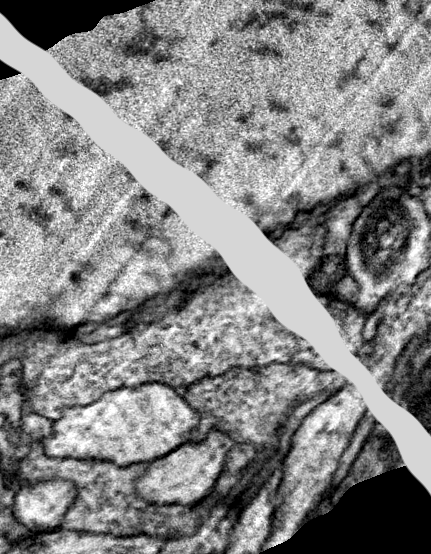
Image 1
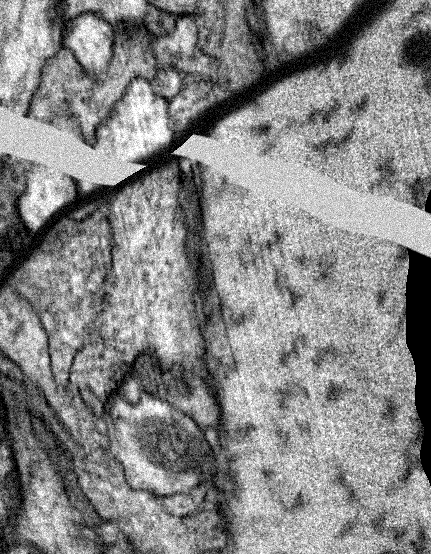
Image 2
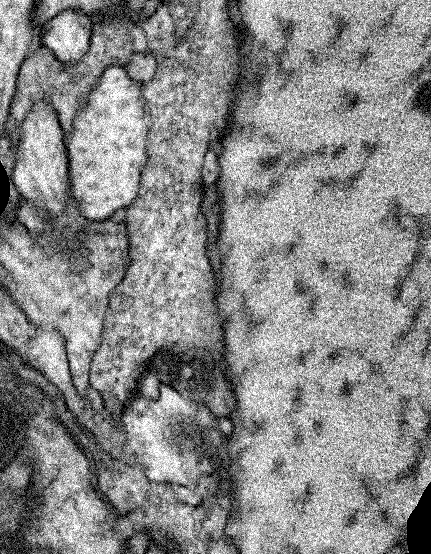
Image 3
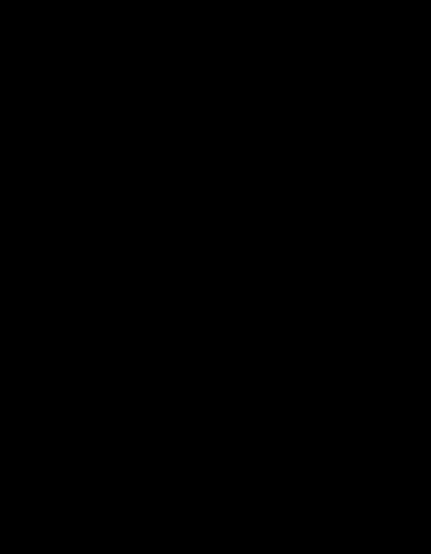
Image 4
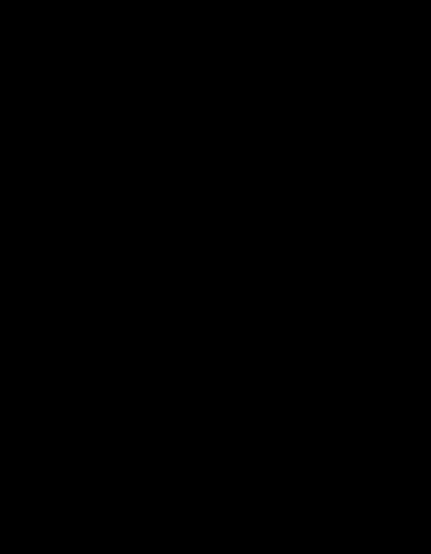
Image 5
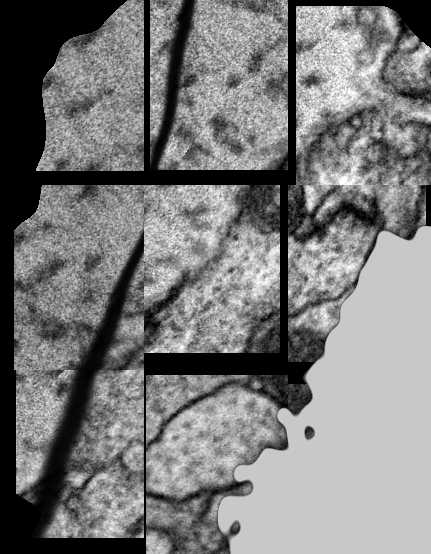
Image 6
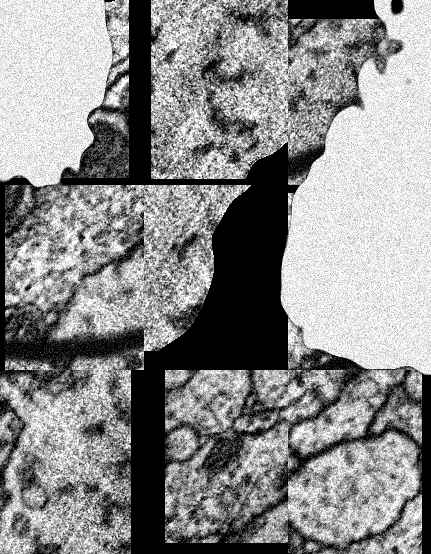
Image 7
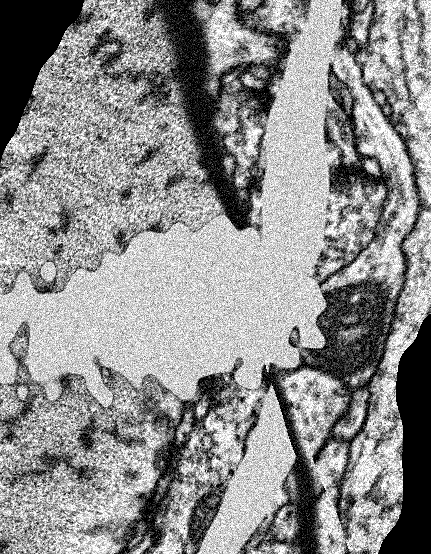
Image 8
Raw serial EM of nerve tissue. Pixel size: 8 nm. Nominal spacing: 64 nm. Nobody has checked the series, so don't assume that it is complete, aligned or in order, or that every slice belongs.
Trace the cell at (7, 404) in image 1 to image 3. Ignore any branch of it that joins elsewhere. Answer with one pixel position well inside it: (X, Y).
(160, 27)

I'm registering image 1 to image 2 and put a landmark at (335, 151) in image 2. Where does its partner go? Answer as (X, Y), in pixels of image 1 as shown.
(75, 199)

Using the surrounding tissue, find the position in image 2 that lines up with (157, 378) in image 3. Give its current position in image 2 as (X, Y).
(137, 384)

